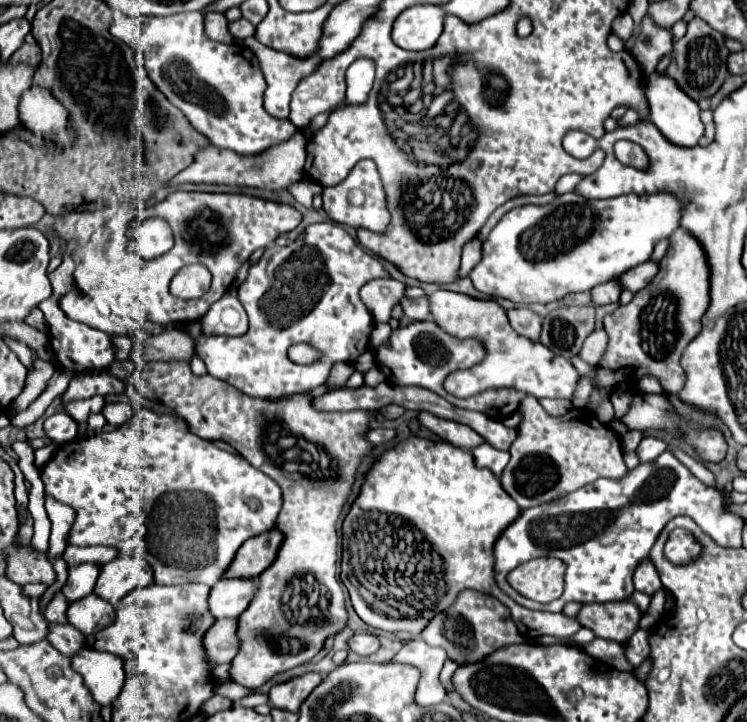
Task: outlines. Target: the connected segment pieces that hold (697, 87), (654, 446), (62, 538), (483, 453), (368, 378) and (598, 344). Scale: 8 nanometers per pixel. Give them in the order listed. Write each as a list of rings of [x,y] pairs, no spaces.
[[[694,17],[688,23],[688,31],[686,35],[674,43],[674,51],[672,51],[672,63],[668,65],[668,69],[664,71],[668,77],[672,77],[680,89],[684,89],[684,93],[692,99],[692,101],[700,101],[700,99],[710,99],[726,81],[728,73],[728,59],[730,51],[724,45],[724,37],[722,33],[714,31],[710,25],[706,25],[706,21],[702,21],[700,17]]]
[[[644,437],[640,447],[638,447],[638,457],[642,463],[648,463],[648,461],[654,461],[654,457],[658,457],[660,453],[664,453],[668,449],[668,445],[662,441],[662,439],[656,439],[656,437]]]
[[[46,495],[46,511],[52,521],[52,535],[50,535],[50,549],[48,557],[58,557],[66,549],[66,537],[74,525],[76,511],[70,505],[64,505],[50,495]]]
[[[482,443],[478,445],[474,451],[474,461],[478,467],[484,467],[484,469],[490,469],[496,477],[500,477],[500,473],[504,471],[504,467],[508,465],[508,459],[510,459],[510,453],[508,451],[500,451],[500,449],[494,449],[492,445],[488,443]]]
[[[378,366],[372,367],[372,369],[366,371],[366,375],[364,375],[364,383],[366,383],[368,387],[376,387],[376,385],[383,381],[385,381],[385,376],[381,369],[378,369]]]
[[[594,331],[594,333],[584,341],[584,347],[582,347],[582,351],[580,351],[580,357],[582,357],[588,365],[596,367],[598,361],[600,361],[600,357],[602,357],[604,351],[606,351],[606,345],[608,345],[608,335],[606,335],[606,331]]]

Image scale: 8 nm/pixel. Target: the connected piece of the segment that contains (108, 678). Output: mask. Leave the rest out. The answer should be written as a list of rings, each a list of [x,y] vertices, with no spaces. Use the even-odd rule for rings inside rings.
[[[82,649],[72,659],[72,669],[82,675],[94,701],[100,705],[112,705],[124,683],[122,659],[112,653],[96,649]]]

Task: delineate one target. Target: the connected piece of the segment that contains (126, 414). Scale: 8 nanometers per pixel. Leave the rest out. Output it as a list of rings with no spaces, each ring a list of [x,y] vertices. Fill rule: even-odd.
[[[110,403],[102,409],[102,413],[104,413],[108,425],[122,425],[134,415],[134,409],[130,403]]]

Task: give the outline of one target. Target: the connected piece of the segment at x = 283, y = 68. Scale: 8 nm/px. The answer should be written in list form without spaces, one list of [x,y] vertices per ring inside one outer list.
[[[256,37],[244,39],[244,45],[258,57],[262,73],[266,77],[266,111],[278,119],[288,119],[290,115],[290,97],[302,77],[308,77],[322,65],[322,57],[298,59],[282,51],[274,51],[262,45]]]

